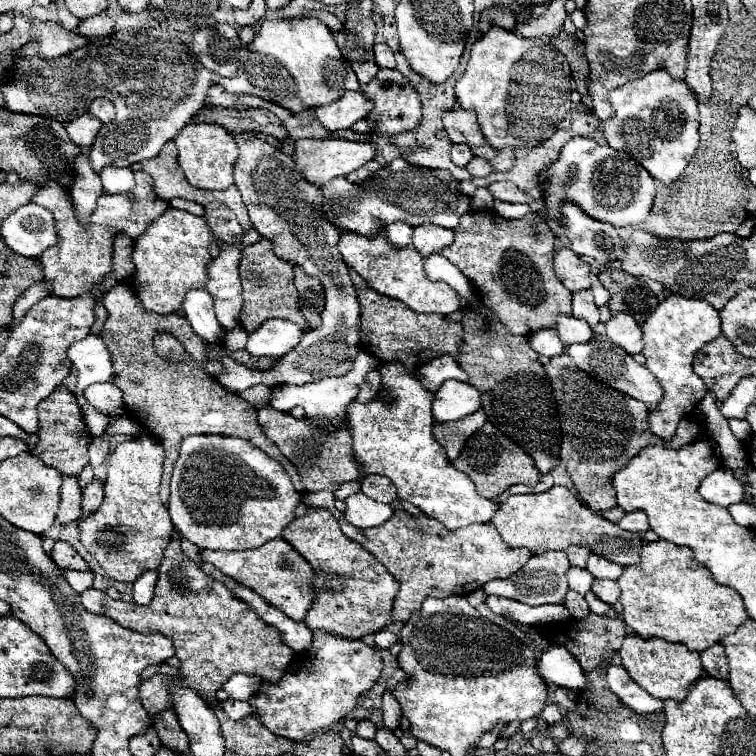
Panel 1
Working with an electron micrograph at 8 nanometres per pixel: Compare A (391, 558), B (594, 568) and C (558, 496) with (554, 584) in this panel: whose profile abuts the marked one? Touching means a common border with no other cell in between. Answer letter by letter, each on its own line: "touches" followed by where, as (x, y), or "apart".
A: touches (510, 575)
B: apart
C: touches (548, 551)

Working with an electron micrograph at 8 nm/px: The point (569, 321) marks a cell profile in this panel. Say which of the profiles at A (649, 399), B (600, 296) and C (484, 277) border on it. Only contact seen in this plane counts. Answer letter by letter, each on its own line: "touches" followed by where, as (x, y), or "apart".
A: touches (582, 341)
B: apart
C: touches (558, 317)

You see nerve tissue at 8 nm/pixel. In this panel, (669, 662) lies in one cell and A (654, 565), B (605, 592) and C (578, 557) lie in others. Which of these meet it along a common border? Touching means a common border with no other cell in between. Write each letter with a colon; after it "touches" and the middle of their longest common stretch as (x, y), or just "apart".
A: touches (667, 641)
B: apart
C: apart

